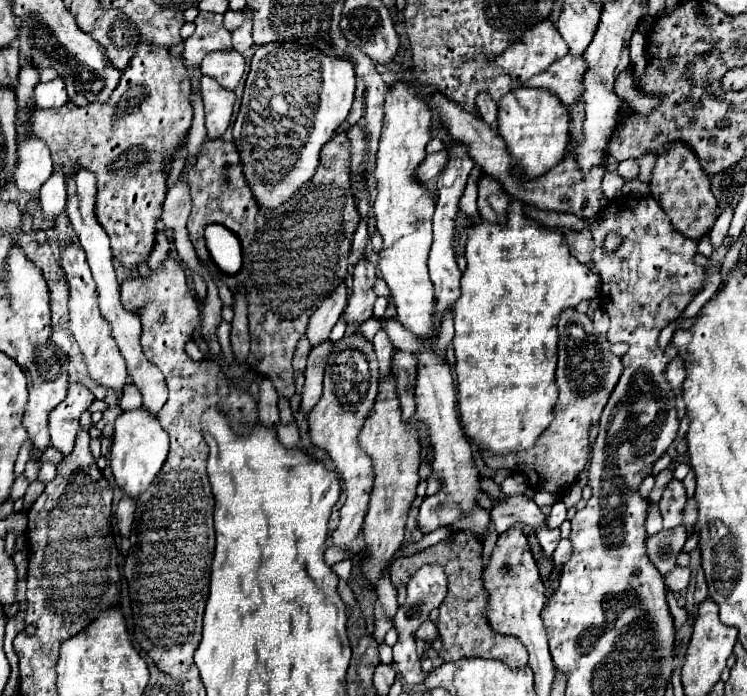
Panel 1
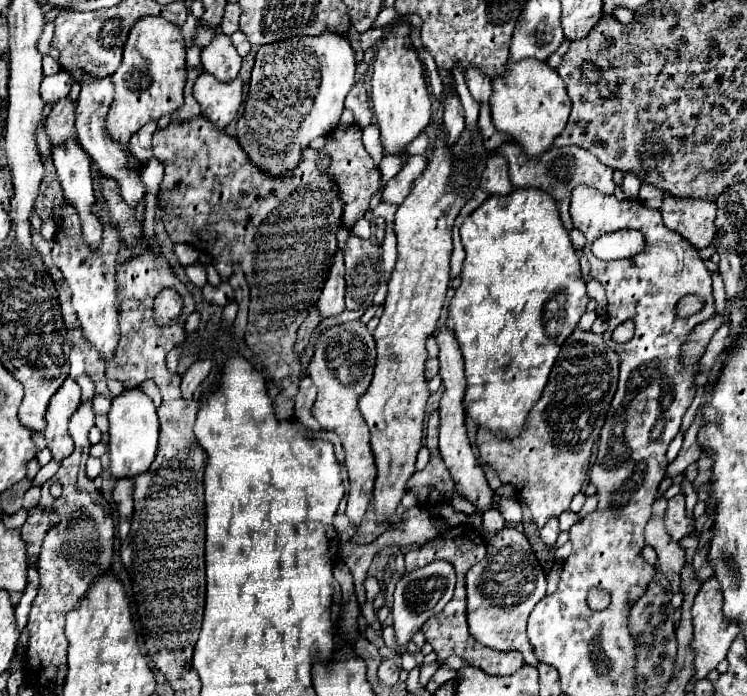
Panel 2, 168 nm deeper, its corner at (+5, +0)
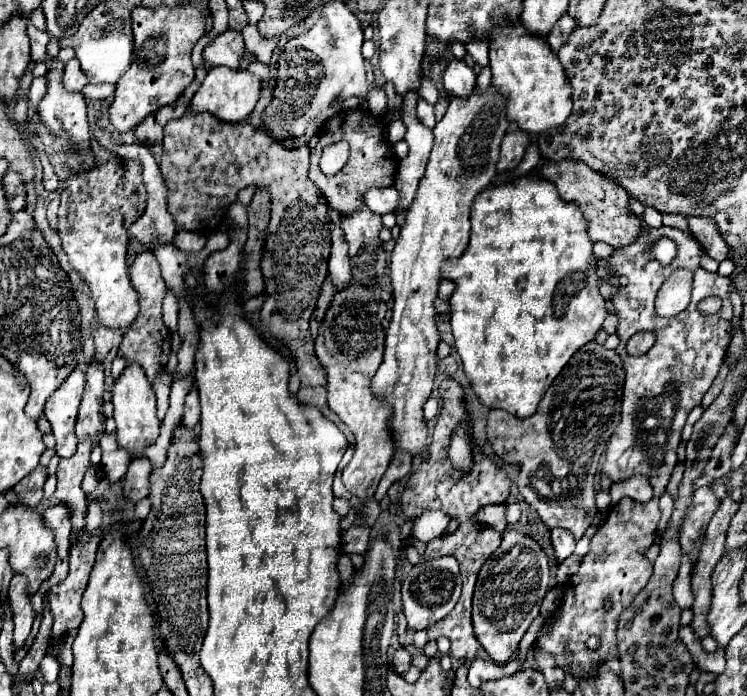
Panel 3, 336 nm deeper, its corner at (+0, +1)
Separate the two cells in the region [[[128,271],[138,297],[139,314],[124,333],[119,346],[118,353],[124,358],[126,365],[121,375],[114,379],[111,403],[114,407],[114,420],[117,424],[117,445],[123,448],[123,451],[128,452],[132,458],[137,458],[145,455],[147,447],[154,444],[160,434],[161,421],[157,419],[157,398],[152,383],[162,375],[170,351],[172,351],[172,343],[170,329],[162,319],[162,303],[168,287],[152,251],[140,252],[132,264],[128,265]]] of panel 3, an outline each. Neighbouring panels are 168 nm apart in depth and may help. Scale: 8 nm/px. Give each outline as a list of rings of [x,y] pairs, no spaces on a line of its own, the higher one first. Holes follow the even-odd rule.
[[[152,251],[140,252],[132,264],[128,265],[128,271],[138,297],[139,314],[134,323],[131,323],[131,327],[124,333],[118,353],[124,358],[126,364],[140,364],[149,382],[153,383],[154,380],[158,379],[158,376],[162,375],[170,351],[172,351],[170,329],[162,319],[162,303],[168,292],[168,287]]]
[[[137,363],[126,364],[121,375],[114,379],[111,395],[114,420],[117,424],[117,445],[123,448],[123,451],[128,452],[128,455],[131,455],[132,458],[145,455],[147,447],[154,444],[160,434],[161,421],[157,419],[157,398],[152,383],[149,382],[142,366]]]

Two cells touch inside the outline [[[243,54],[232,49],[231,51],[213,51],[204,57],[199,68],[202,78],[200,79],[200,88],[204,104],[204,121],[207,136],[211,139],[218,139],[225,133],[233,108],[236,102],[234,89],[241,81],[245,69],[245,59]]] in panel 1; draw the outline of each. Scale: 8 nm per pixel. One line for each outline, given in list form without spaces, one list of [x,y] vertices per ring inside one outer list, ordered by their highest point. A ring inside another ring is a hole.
[[[213,51],[204,57],[199,68],[202,76],[216,79],[225,89],[234,91],[243,77],[245,59],[243,54],[231,51]]]
[[[202,76],[200,83],[207,136],[218,139],[230,126],[236,94],[235,91],[223,88],[216,79],[209,76]]]

